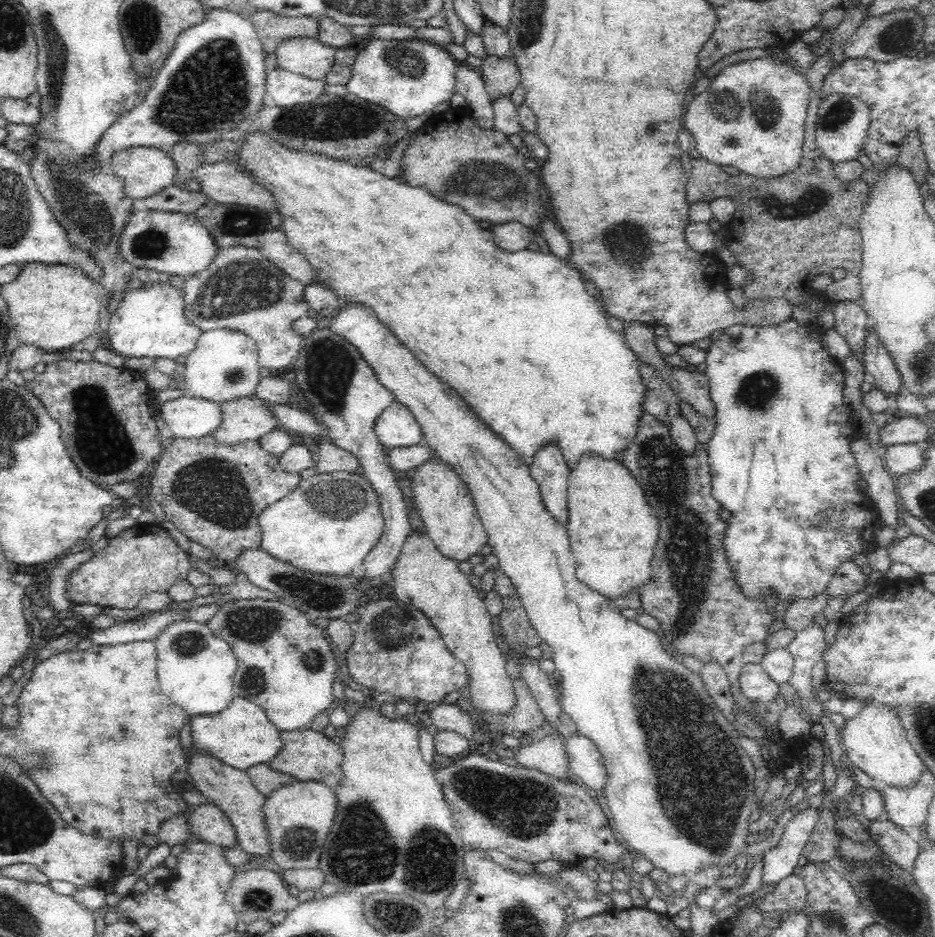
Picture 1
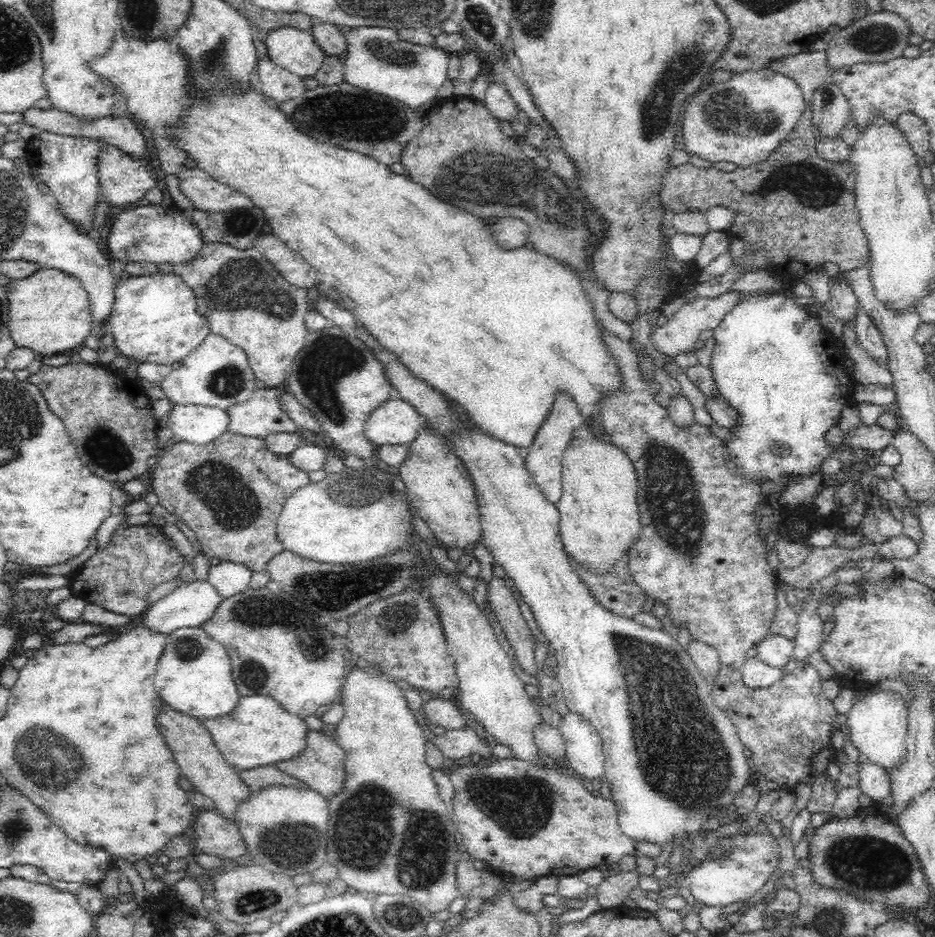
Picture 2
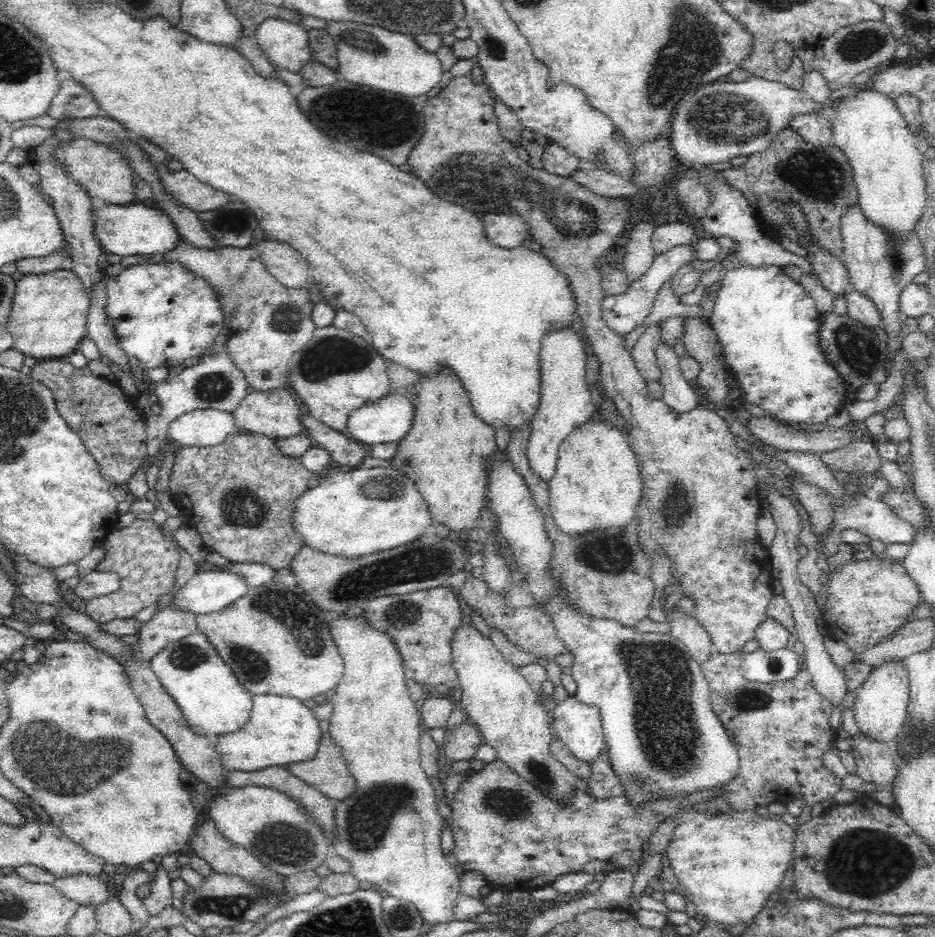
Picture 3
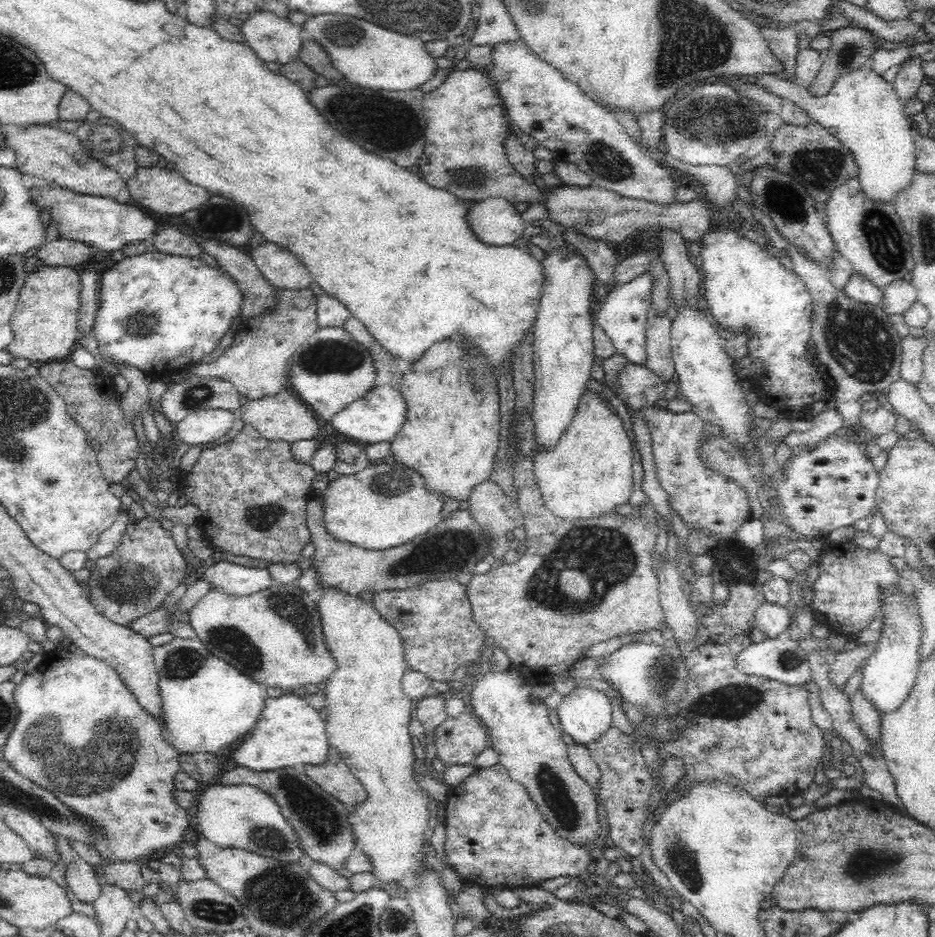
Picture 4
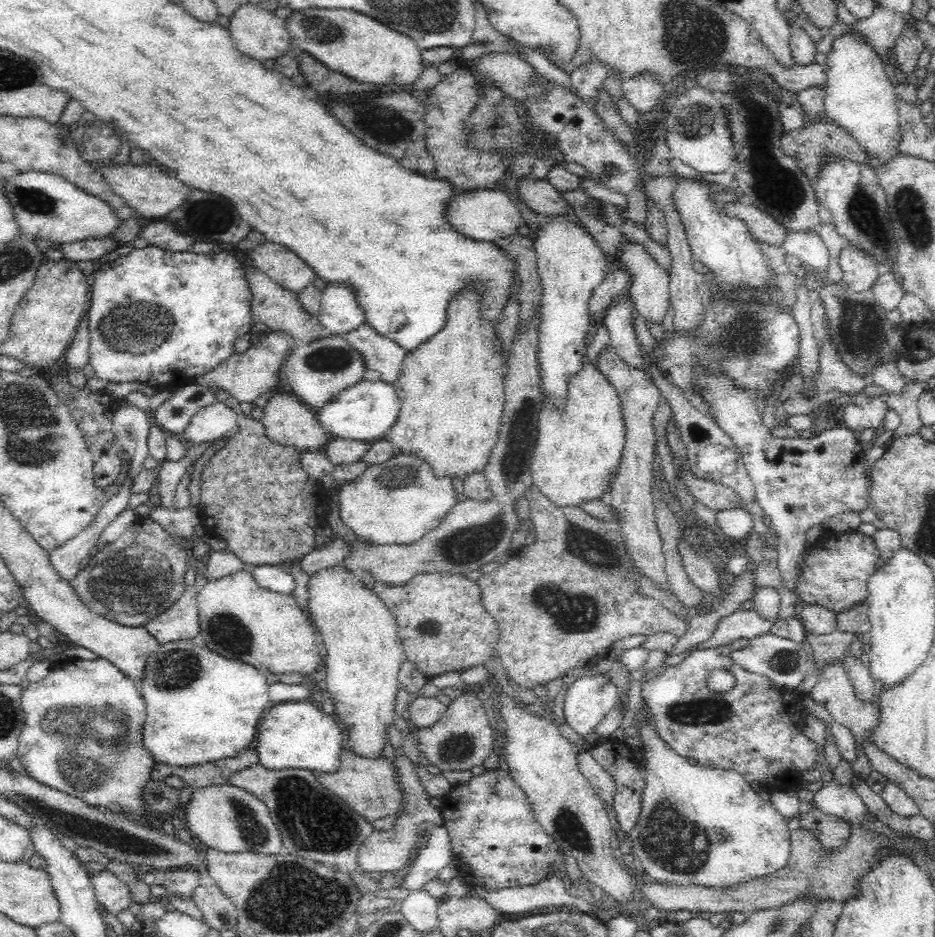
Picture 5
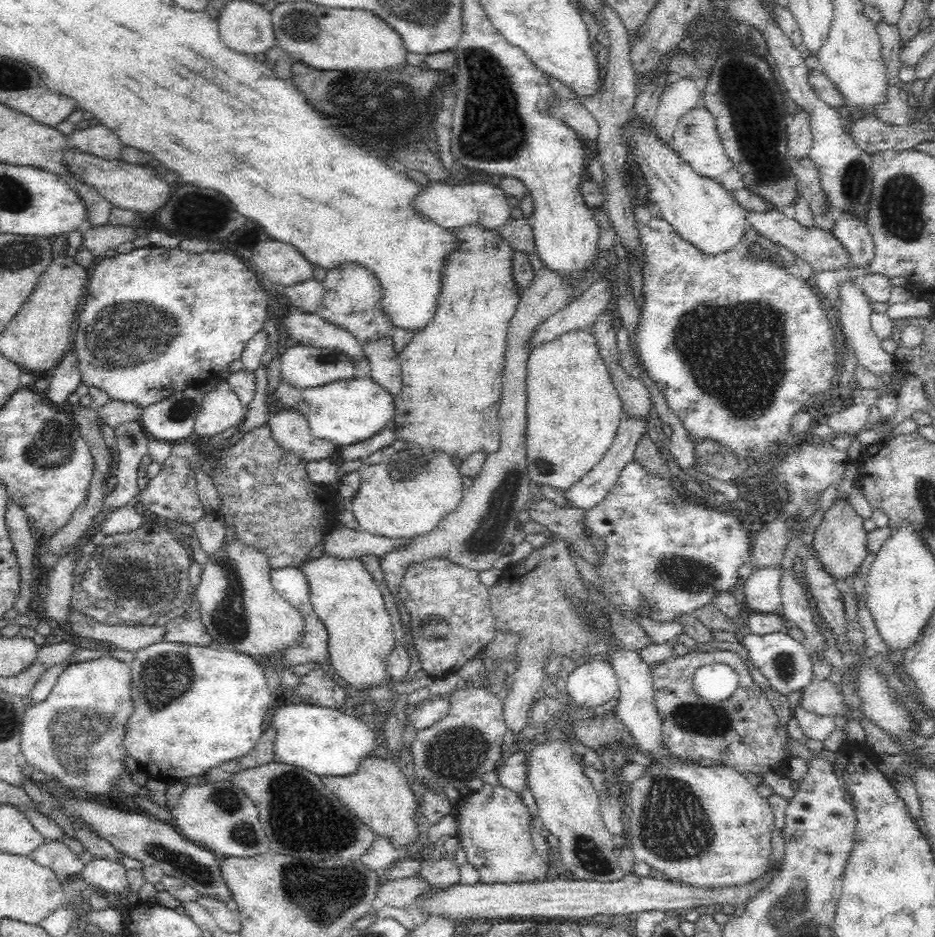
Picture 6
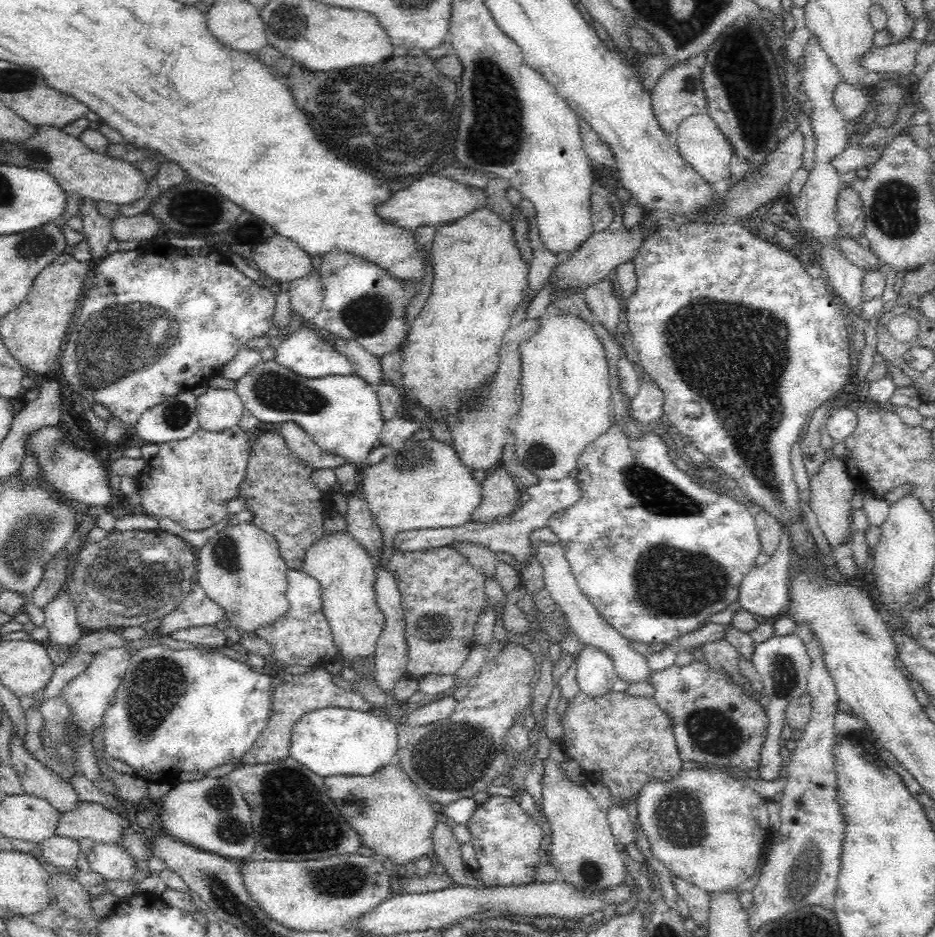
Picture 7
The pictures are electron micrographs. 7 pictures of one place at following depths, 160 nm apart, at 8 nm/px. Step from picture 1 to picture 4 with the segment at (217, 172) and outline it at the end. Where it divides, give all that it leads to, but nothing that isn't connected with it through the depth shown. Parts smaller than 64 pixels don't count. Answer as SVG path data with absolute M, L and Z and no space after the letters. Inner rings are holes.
M156 164L151 168L138 168L137 174L126 182L126 186L128 186L132 203L148 206L154 212L164 214L184 214L188 210L196 210L202 204L206 204L210 198L208 190L186 182L176 170L168 172L165 168L158 168Z

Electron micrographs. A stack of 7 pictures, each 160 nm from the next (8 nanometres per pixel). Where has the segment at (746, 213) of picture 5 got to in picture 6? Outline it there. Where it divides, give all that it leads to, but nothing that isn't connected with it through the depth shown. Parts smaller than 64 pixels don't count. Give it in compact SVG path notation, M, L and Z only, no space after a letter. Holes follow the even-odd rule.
M772 209L765 212L747 212L747 222L751 230L758 236L762 236L787 248L798 259L807 262L813 274L822 271L840 271L845 269L849 260L846 249L842 247L840 241L834 237L833 233L828 233L820 229L804 229L795 219L787 218L783 213Z

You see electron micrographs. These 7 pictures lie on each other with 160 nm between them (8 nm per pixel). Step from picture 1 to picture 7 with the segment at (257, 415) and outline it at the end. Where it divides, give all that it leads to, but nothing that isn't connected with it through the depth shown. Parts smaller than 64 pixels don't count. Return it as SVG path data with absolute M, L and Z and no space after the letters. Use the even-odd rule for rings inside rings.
M280 422L279 434L284 437L287 447L296 457L312 469L332 469L346 462L345 457L321 449L302 427L295 422Z

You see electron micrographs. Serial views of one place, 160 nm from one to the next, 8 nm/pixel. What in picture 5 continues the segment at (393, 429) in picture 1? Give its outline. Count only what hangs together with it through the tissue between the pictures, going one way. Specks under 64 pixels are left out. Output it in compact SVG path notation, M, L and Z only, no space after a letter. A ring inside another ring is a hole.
M362 379L353 387L340 391L335 399L315 410L317 425L327 433L340 439L369 441L385 438L396 424L400 414L401 402L393 384L382 380L368 381Z

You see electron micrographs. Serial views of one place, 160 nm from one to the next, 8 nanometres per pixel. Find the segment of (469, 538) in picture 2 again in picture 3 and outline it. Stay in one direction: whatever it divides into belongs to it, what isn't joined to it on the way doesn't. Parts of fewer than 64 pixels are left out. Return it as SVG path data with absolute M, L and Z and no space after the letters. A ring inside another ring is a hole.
M446 367L438 369L440 376L422 378L418 384L420 390L416 390L416 396L420 406L415 406L412 430L397 443L397 453L391 460L391 467L415 482L416 489L427 502L431 524L437 522L447 526L453 534L465 534L480 528L479 514L485 506L487 494L487 458L497 452L495 428L488 426L475 414L460 379Z

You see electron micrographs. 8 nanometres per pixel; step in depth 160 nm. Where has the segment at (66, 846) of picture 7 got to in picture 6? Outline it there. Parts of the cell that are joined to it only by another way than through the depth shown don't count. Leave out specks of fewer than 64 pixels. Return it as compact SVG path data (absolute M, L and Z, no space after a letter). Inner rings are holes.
M46 841L35 848L29 856L34 862L52 869L65 884L68 877L80 873L85 865L73 851L56 841Z

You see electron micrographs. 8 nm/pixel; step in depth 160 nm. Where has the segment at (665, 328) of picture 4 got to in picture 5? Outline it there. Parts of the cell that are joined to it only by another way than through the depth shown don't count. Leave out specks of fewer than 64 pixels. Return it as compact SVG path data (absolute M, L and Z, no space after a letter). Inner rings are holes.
M632 243L620 247L619 255L626 264L627 272L631 277L631 287L628 292L632 295L636 312L644 319L654 324L662 326L666 320L667 313L671 310L671 298L669 288L668 273L648 255L641 243Z

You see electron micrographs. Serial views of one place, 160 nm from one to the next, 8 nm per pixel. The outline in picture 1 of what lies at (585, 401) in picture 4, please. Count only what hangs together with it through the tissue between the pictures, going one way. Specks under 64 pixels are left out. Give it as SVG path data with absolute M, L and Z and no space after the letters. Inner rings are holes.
M584 453L577 465L569 471L567 491L569 519L566 529L576 561L575 577L607 599L617 599L629 591L638 593L640 587L649 581L660 530L656 515L647 503L639 482L620 460Z

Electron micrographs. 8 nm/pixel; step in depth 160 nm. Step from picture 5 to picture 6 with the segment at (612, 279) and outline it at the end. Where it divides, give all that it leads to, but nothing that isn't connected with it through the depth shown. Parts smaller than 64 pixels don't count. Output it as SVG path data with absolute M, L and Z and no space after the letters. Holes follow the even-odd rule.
M600 278L578 299L570 301L560 312L540 324L532 335L530 346L541 347L569 330L591 328L606 310L613 297L612 280Z

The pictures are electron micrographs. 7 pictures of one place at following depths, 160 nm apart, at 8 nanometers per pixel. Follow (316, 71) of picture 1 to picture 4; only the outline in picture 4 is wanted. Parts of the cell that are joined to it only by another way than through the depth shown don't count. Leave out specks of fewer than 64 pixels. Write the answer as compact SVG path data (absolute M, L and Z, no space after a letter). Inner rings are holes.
M257 11L244 20L241 33L261 61L282 65L299 58L302 27L274 13Z

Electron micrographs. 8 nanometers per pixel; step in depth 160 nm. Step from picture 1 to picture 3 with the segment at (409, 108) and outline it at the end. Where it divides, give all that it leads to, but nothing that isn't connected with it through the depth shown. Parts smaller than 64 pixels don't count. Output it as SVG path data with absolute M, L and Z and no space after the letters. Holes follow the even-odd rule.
M329 21L325 29L335 40L338 75L344 80L414 97L424 97L442 80L442 65L436 53L424 50L411 35L352 21Z

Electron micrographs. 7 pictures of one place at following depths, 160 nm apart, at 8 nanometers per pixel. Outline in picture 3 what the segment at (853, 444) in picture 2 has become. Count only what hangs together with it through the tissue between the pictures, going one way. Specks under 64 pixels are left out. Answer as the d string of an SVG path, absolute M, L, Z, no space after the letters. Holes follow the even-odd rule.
M750 416L745 420L744 427L748 429L750 436L756 438L763 444L770 445L781 451L799 452L800 454L808 454L814 456L828 456L829 453L850 444L852 441L862 441L862 437L865 436L866 426L862 423L858 427L852 423L847 423L842 427L829 427L826 430L820 430L820 432L812 432L808 430L793 430L793 428L787 428L783 424L777 424L776 421L762 416Z

